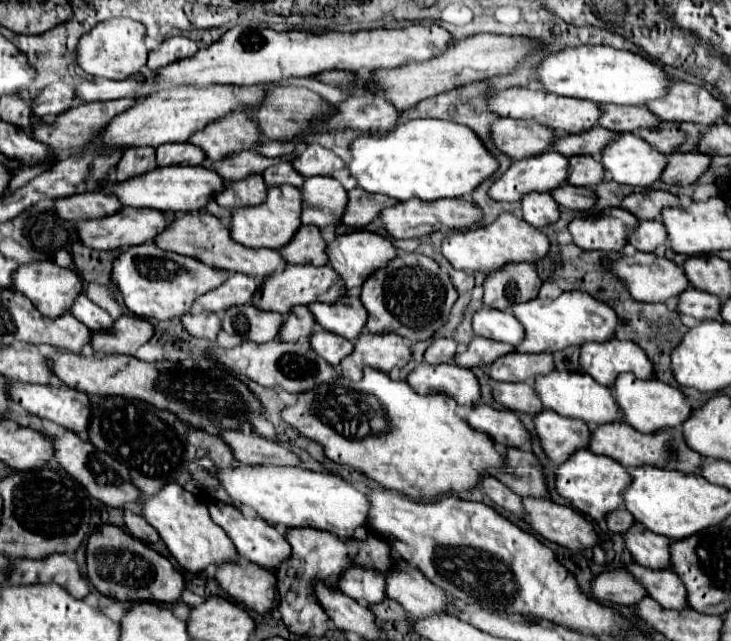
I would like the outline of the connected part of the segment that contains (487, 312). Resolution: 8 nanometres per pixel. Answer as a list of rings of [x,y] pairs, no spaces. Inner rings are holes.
[[[481,307],[473,313],[473,331],[481,337],[517,345],[523,337],[523,325],[509,311]]]

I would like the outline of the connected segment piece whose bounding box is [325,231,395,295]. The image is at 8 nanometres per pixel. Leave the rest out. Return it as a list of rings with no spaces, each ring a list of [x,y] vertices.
[[[351,231],[351,233],[337,235],[331,243],[327,243],[325,253],[329,257],[329,265],[345,281],[345,289],[351,295],[361,289],[361,285],[365,283],[365,277],[369,277],[369,273],[373,273],[379,265],[383,267],[389,259],[395,257],[395,249],[393,249],[391,241],[387,241],[375,233],[369,233],[369,231]]]

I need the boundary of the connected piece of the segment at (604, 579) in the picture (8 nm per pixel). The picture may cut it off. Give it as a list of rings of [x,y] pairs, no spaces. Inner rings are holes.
[[[603,571],[591,579],[591,595],[601,603],[633,605],[645,597],[645,589],[623,571]]]

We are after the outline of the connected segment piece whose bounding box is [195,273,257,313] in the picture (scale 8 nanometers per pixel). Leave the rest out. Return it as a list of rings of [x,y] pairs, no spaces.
[[[233,273],[217,289],[211,289],[211,293],[197,297],[195,305],[203,311],[223,313],[233,305],[249,303],[255,289],[257,289],[257,279],[247,277],[243,273]]]

